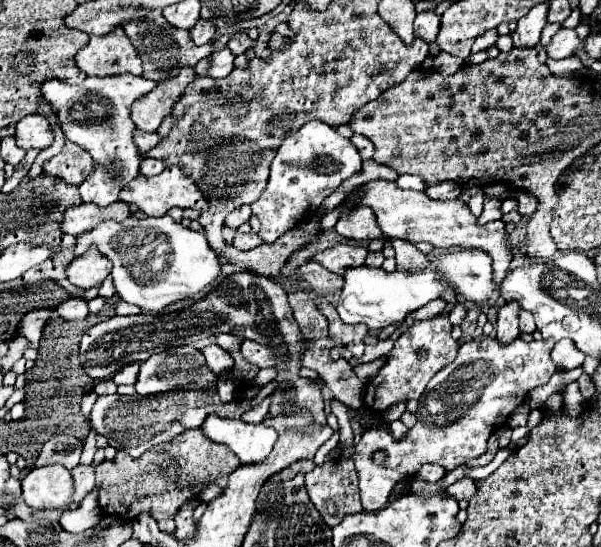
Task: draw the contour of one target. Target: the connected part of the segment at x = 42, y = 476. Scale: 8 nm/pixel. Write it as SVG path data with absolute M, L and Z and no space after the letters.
M62 465L34 467L22 479L24 501L34 509L62 509L70 505L72 475Z

